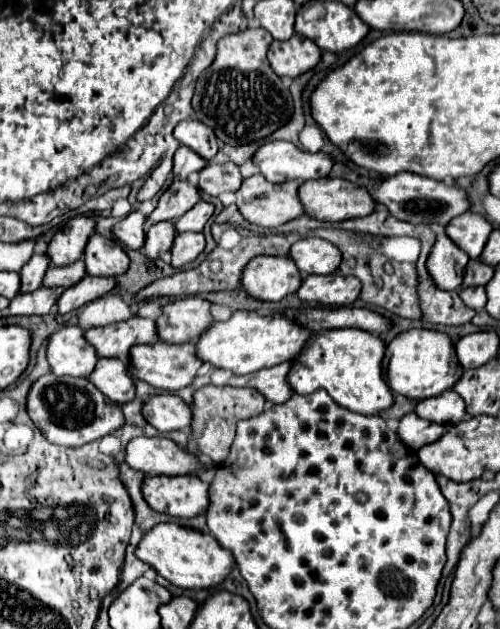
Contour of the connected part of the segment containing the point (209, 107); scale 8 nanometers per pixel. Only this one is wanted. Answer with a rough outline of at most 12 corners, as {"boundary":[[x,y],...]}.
{"boundary":[[271,33],[227,35],[197,79],[193,109],[221,143],[291,121],[267,63]]}

